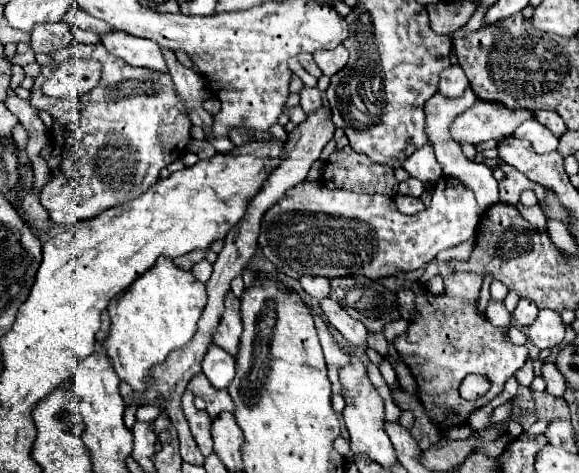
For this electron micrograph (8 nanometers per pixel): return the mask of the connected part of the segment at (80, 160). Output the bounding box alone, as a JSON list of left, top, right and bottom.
[30,40,192,228]

